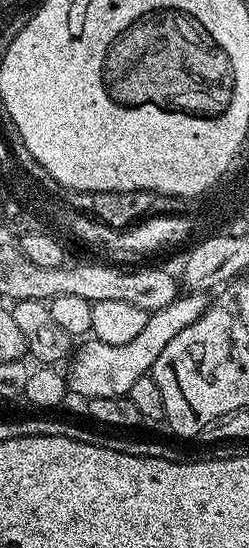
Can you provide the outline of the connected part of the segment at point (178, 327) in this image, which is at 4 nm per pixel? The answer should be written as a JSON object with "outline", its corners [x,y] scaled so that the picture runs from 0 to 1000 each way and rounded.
{"outline":[[[787,533],[711,540],[699,553],[659,560],[635,569],[598,573],[586,586],[586,595],[570,597],[566,606],[550,617],[522,619],[514,626],[498,628],[434,628],[410,626],[386,617],[357,617],[325,624],[285,646],[269,661],[273,673],[261,675],[261,695],[273,703],[277,715],[301,723],[313,721],[325,728],[353,730],[361,726],[466,726],[510,723],[522,706],[538,703],[542,693],[582,686],[606,679],[618,662],[631,659],[635,650],[651,648],[655,635],[715,611],[719,604],[739,604],[763,591],[787,588],[835,566],[847,557],[851,542],[839,533]]]}

